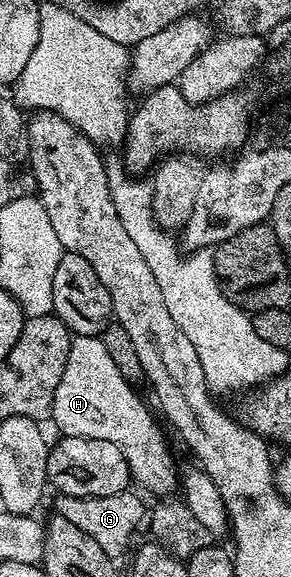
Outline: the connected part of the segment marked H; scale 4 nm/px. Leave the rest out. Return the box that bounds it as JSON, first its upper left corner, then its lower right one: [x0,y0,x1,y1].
[52,335,180,497]

